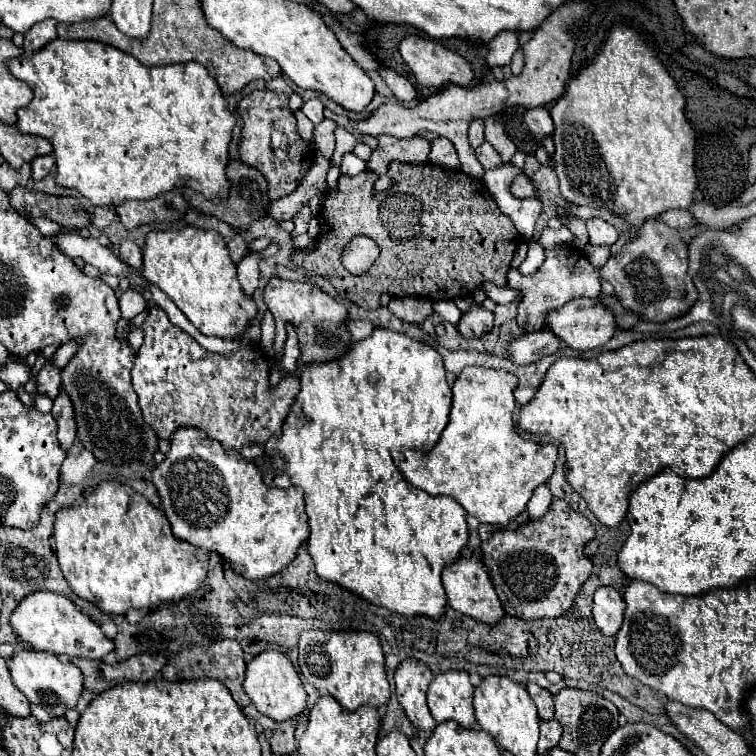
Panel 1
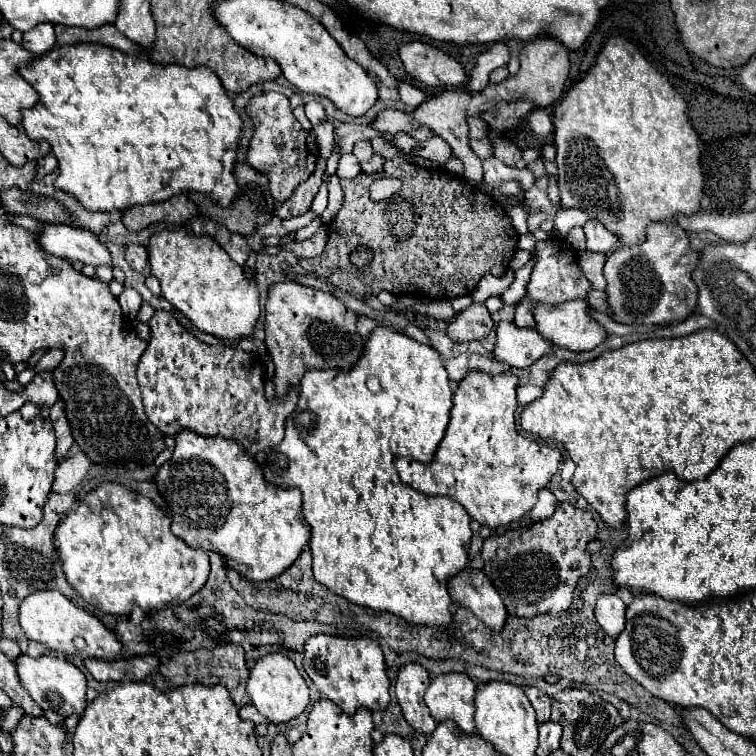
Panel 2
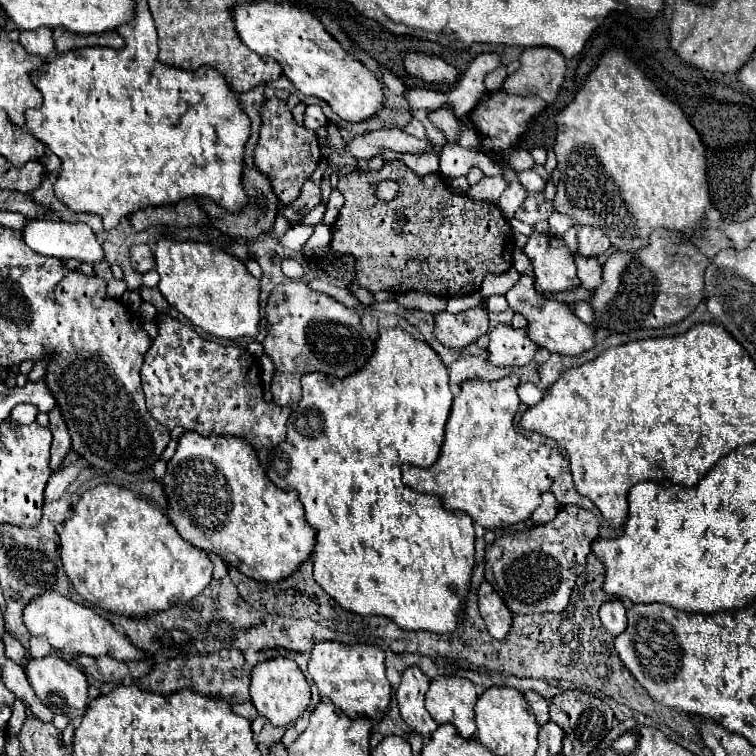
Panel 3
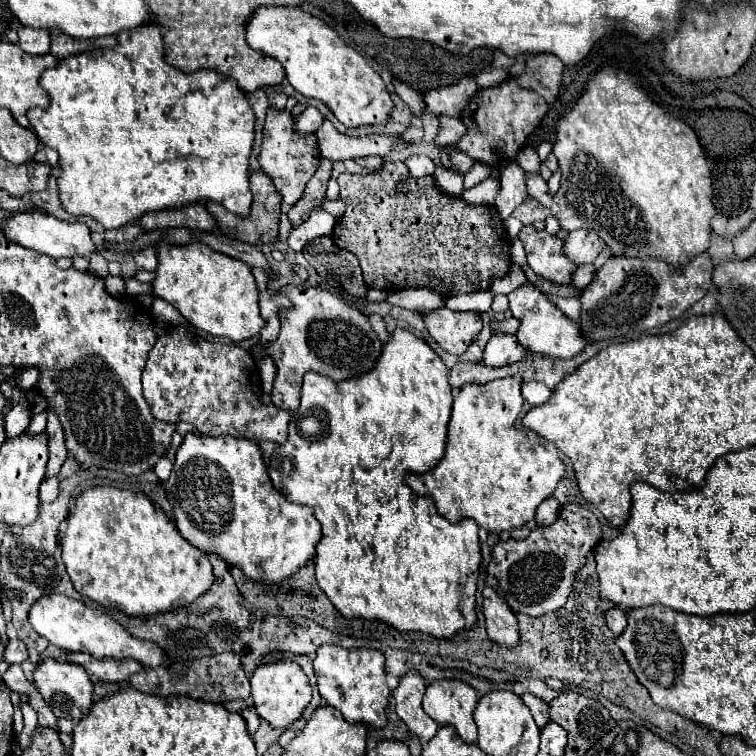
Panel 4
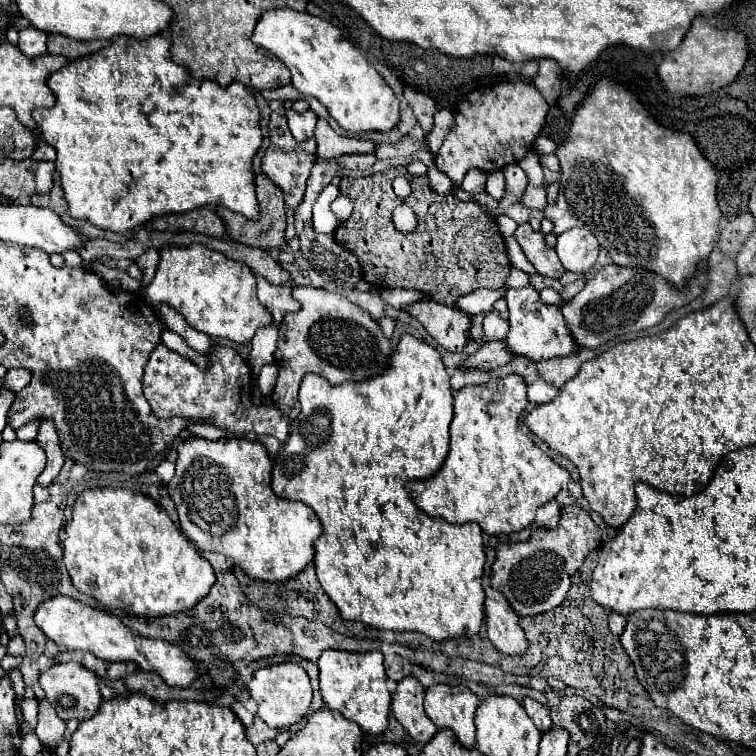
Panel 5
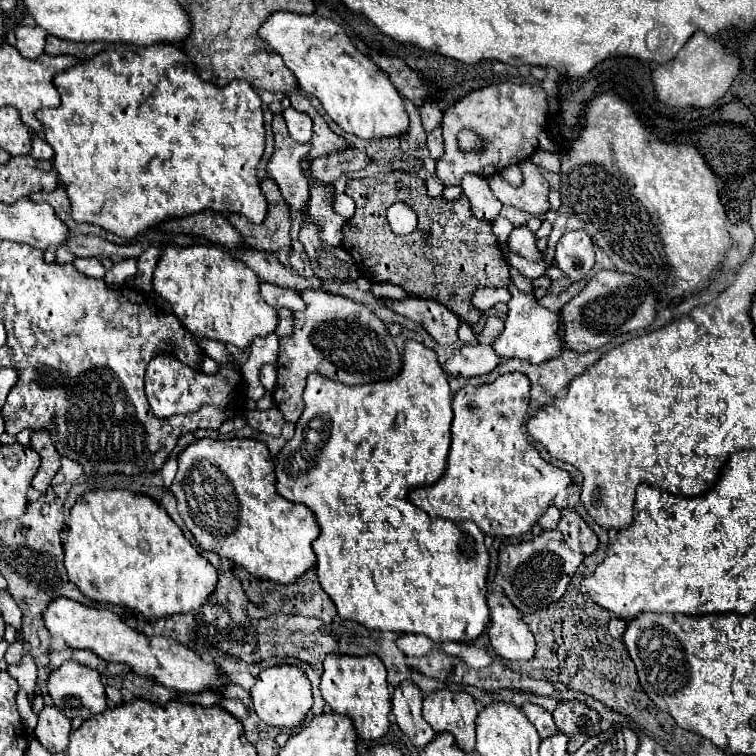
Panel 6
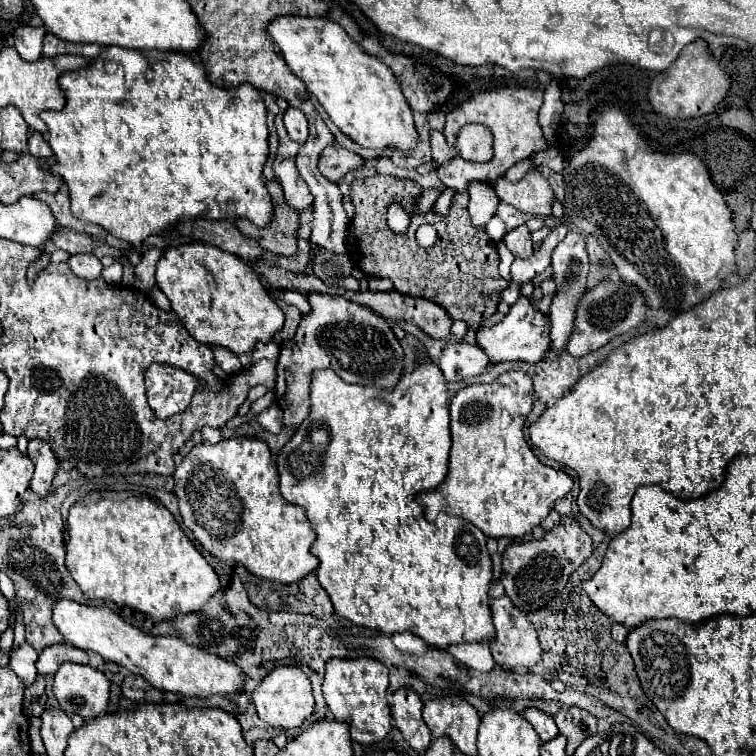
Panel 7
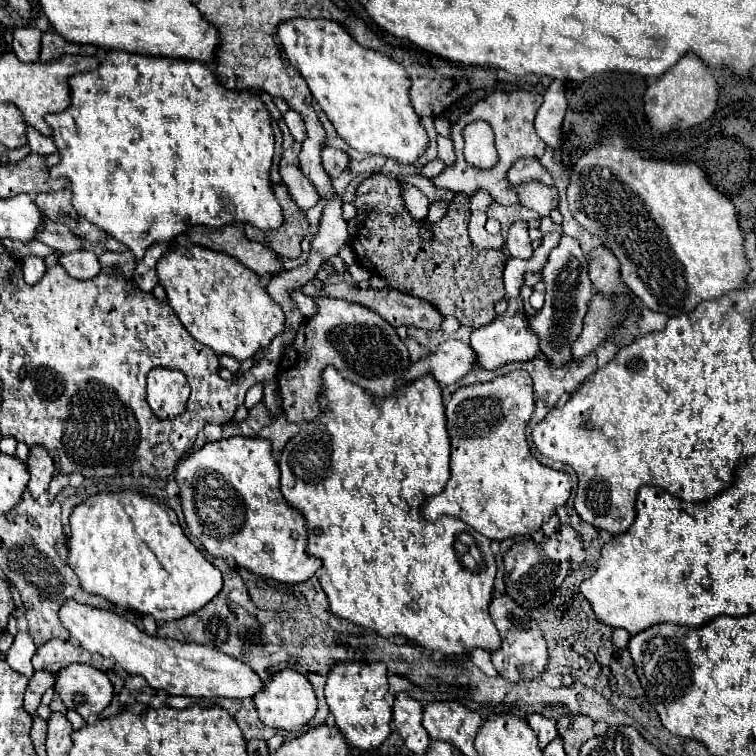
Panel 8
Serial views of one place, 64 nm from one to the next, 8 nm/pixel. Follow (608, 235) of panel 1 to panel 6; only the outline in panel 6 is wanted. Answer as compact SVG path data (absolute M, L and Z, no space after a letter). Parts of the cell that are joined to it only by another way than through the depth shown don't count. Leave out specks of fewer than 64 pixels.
M584 230L566 232L556 244L556 266L574 282L588 276L594 268L594 242Z

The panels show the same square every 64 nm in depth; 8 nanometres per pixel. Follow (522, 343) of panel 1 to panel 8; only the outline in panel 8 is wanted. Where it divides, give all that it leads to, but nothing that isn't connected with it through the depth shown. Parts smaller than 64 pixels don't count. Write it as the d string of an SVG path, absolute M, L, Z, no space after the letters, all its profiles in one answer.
M460 340L442 342L436 352L430 352L422 360L418 360L400 380L398 384L416 380L422 374L432 372L438 384L454 384L462 380L466 374L476 370L476 354L472 354L472 346Z

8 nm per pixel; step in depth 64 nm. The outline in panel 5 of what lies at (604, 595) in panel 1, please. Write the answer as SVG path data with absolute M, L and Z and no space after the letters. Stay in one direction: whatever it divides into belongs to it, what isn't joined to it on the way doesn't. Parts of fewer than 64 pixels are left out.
M610 612L608 616L608 626L610 626L610 632L620 636L624 632L624 626L626 626L626 616L618 614L618 612Z

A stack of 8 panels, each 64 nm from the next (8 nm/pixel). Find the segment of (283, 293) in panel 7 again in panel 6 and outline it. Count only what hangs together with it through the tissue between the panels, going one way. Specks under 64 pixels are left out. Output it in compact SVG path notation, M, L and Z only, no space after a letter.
M260 282L260 296L264 298L266 304L270 304L278 312L284 308L288 308L292 312L306 308L306 304L302 302L300 294L294 288L276 288L268 282Z

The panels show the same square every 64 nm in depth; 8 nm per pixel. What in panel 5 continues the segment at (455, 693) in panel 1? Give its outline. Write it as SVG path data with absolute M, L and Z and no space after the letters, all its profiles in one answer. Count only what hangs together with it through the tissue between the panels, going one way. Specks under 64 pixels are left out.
M434 684L426 688L424 710L438 728L450 728L458 736L460 744L474 748L476 726L474 712L478 708L478 696L466 686Z

